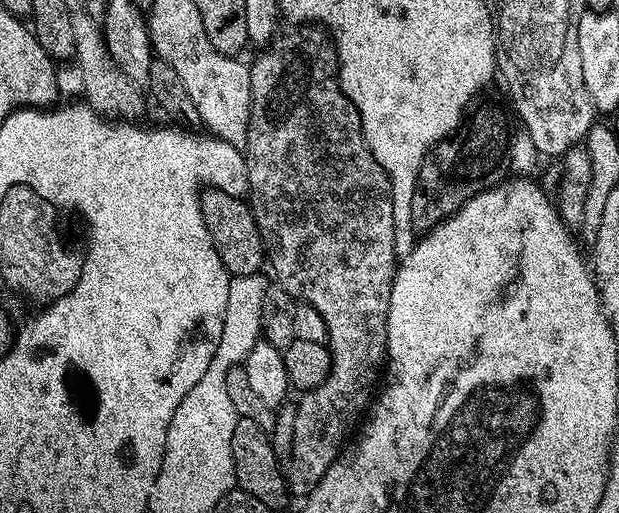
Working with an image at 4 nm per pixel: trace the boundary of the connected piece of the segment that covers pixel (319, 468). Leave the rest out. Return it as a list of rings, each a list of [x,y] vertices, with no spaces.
[[[299,25],[294,30],[295,32],[292,35],[287,35],[284,39],[282,37],[272,39],[266,47],[258,52],[259,56],[255,60],[250,60],[251,116],[249,117],[249,133],[247,134],[245,154],[247,156],[247,172],[249,173],[249,181],[247,182],[249,206],[253,217],[257,221],[257,229],[261,233],[265,259],[269,264],[269,271],[270,267],[272,271],[270,271],[270,274],[273,279],[273,274],[275,274],[274,282],[286,289],[292,299],[313,305],[313,309],[317,309],[317,313],[321,313],[321,321],[325,321],[327,326],[326,344],[331,353],[329,377],[325,377],[325,381],[321,381],[321,385],[317,385],[313,391],[306,392],[298,400],[296,425],[293,430],[292,455],[285,463],[288,492],[292,496],[306,497],[311,494],[311,490],[318,485],[321,477],[325,477],[325,473],[339,458],[349,436],[356,430],[360,420],[364,418],[365,412],[372,402],[373,392],[380,382],[381,372],[384,370],[387,358],[387,314],[389,313],[391,283],[395,280],[397,270],[397,256],[393,245],[391,182],[385,173],[385,169],[381,169],[381,165],[377,165],[373,153],[367,147],[361,129],[361,117],[357,113],[357,109],[349,101],[349,97],[345,97],[345,93],[341,89],[339,84],[339,55],[335,51],[335,43],[329,38],[328,32],[319,25]]]

